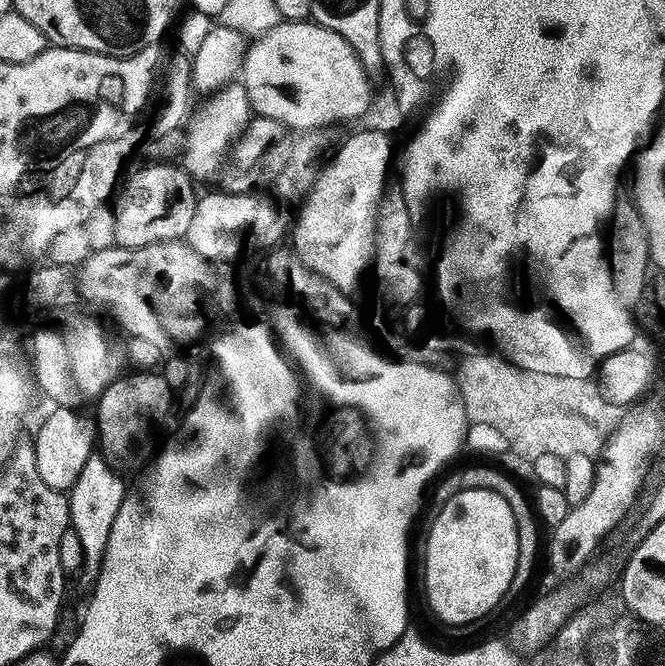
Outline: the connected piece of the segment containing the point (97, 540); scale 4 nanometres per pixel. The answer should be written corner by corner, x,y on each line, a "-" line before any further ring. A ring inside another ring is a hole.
94,454
86,458
86,466
82,466
78,482
74,482
67,493
70,532
82,546
85,569
99,569
100,563
104,561
106,546
110,542
110,530
114,526
114,518
118,518
118,510
126,495
124,480
120,476
123,475
117,469
111,468
103,455

